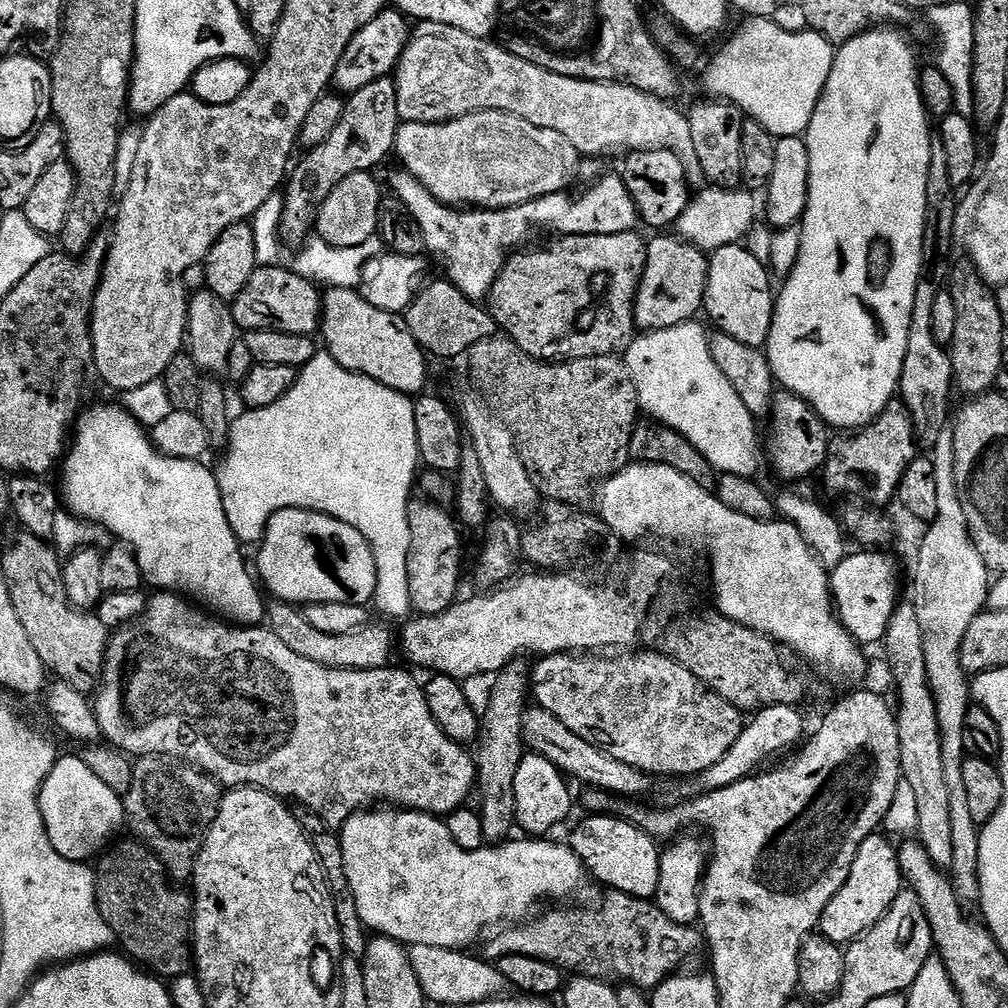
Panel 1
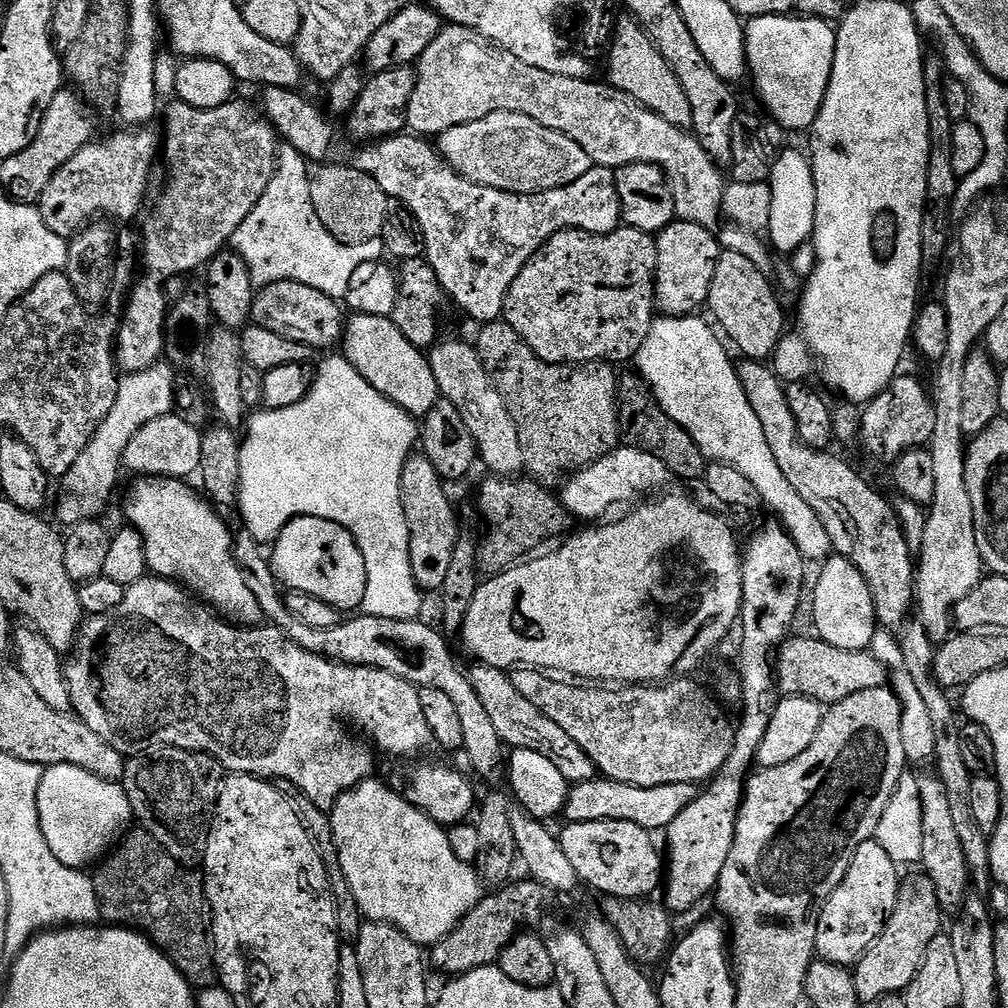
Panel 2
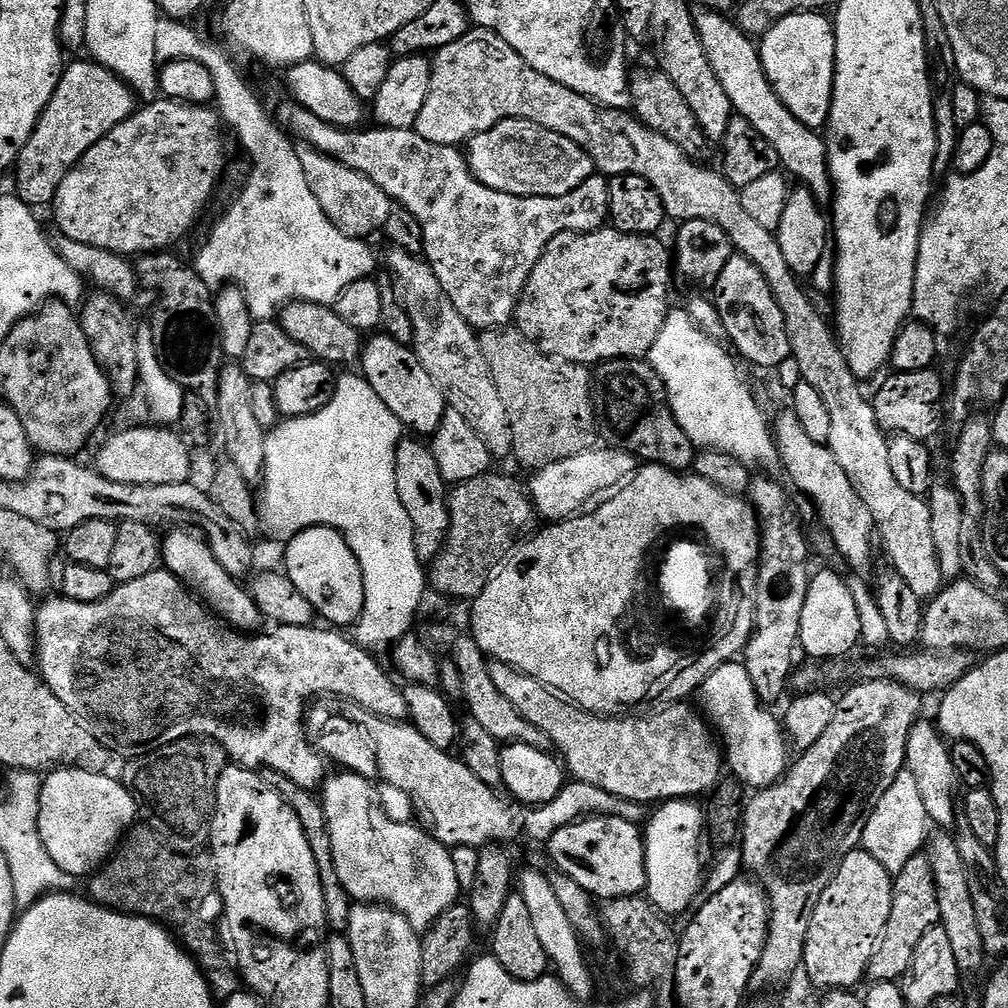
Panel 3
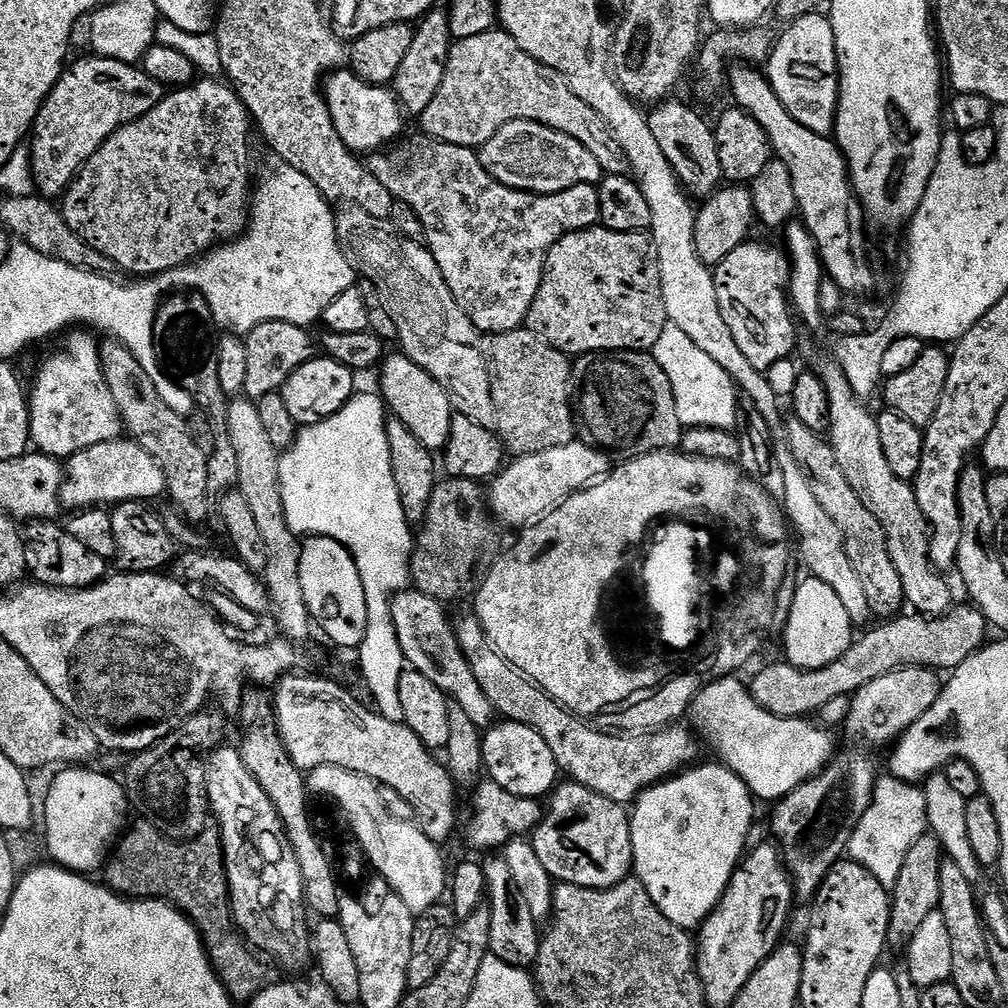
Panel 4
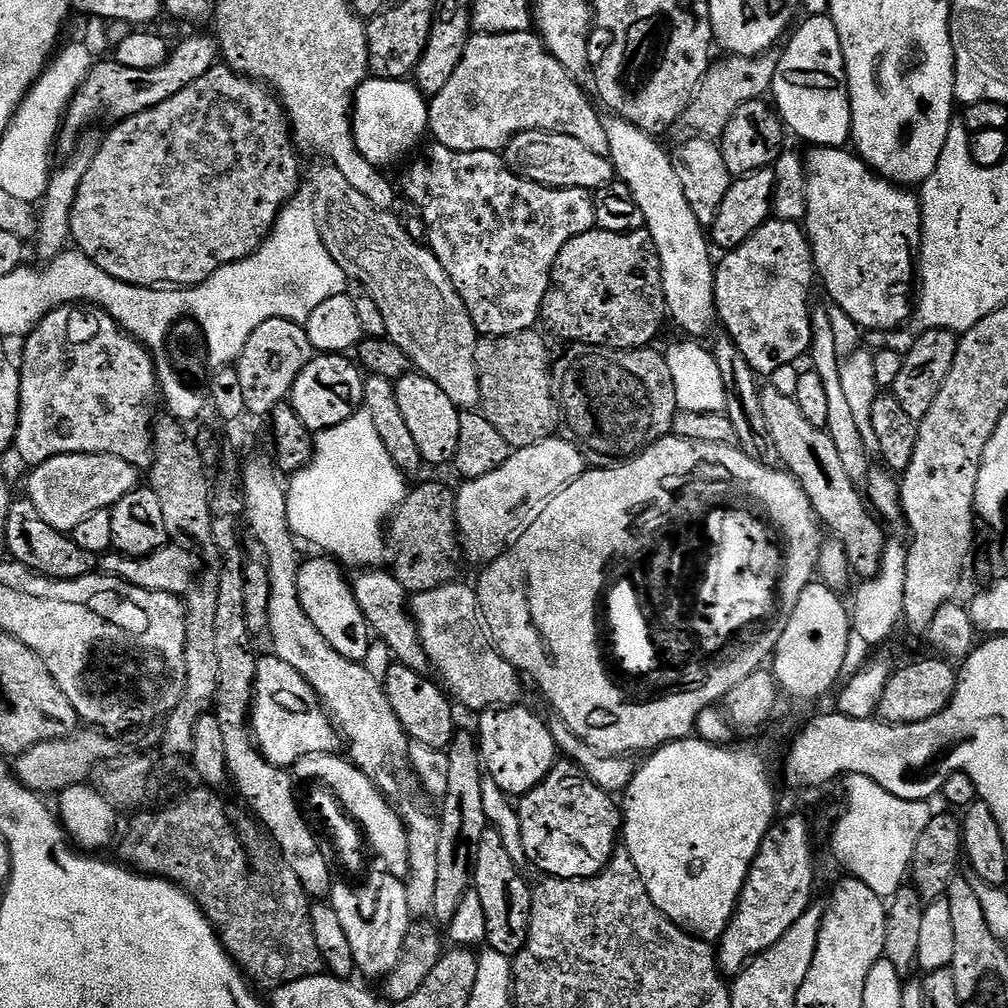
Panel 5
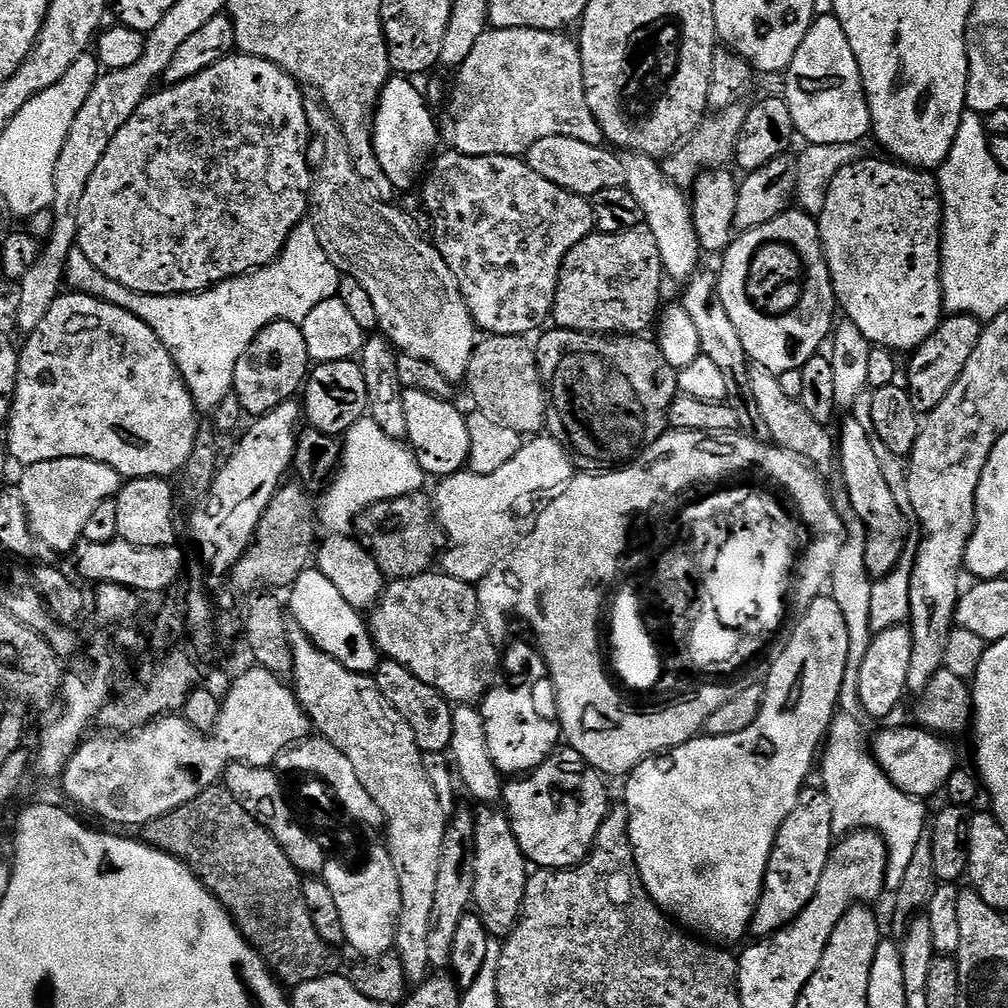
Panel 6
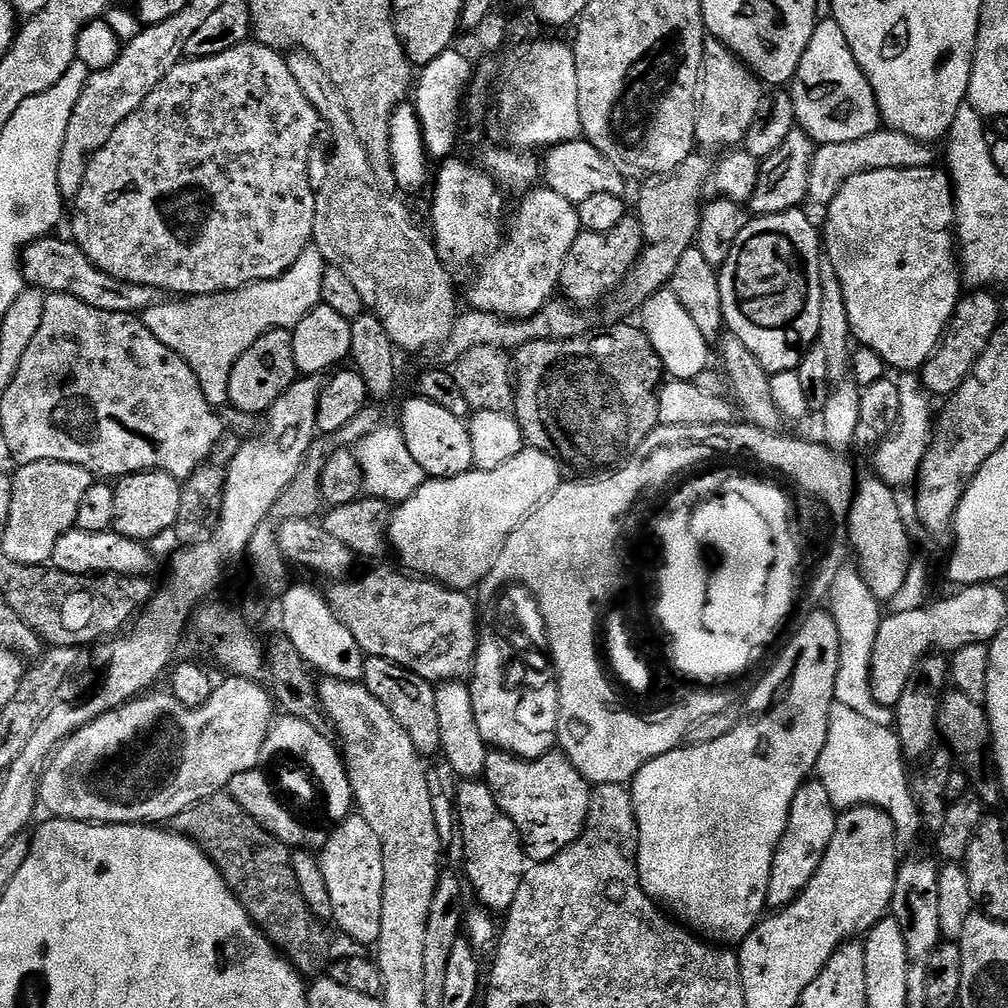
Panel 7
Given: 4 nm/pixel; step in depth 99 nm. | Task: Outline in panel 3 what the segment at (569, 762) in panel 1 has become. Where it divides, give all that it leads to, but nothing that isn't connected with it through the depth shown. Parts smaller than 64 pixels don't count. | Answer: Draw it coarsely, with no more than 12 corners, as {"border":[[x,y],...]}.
{"border":[[436,624],[426,636],[453,643],[467,715],[501,745],[543,752],[550,738],[530,726],[494,686],[471,635]]}

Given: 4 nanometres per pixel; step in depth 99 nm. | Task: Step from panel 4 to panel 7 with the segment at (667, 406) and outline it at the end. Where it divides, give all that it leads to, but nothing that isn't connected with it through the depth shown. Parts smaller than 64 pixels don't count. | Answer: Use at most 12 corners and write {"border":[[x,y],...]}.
{"border":[[643,327],[515,349],[514,415],[572,468],[660,424]]}

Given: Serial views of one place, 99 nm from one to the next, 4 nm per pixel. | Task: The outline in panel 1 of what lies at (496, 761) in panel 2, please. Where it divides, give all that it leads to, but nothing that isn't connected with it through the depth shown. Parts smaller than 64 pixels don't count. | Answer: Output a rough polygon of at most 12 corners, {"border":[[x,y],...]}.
{"border":[[273,599],[266,624],[294,654],[334,670],[387,668],[394,632],[376,622],[321,634]]}

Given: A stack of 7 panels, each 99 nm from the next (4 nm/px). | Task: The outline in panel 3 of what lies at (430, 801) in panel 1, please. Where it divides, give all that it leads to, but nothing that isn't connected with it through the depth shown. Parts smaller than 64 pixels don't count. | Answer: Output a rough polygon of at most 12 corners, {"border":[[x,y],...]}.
{"border":[[167,570],[36,610],[109,753],[188,737],[316,790],[323,696],[401,685],[340,630],[225,626]]}

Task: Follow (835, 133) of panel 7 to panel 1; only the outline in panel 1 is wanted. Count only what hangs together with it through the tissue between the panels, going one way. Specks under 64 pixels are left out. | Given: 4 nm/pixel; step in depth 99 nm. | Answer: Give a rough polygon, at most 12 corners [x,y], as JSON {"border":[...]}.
{"border":[[743,21],[704,72],[777,138],[803,137],[837,49]]}

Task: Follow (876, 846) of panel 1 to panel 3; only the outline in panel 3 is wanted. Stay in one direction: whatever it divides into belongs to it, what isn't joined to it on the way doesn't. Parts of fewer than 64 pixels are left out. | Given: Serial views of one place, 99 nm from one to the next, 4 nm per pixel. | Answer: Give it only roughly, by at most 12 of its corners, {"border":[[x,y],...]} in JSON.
{"border":[[863,847],[822,890],[804,963],[819,990],[867,977],[893,873]]}

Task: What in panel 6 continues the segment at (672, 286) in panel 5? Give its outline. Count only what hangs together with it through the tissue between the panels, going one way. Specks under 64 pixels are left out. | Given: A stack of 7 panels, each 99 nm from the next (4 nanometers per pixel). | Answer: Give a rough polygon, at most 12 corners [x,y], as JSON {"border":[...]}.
{"border":[[623,157],[665,273],[702,257],[689,199],[653,157]]}

